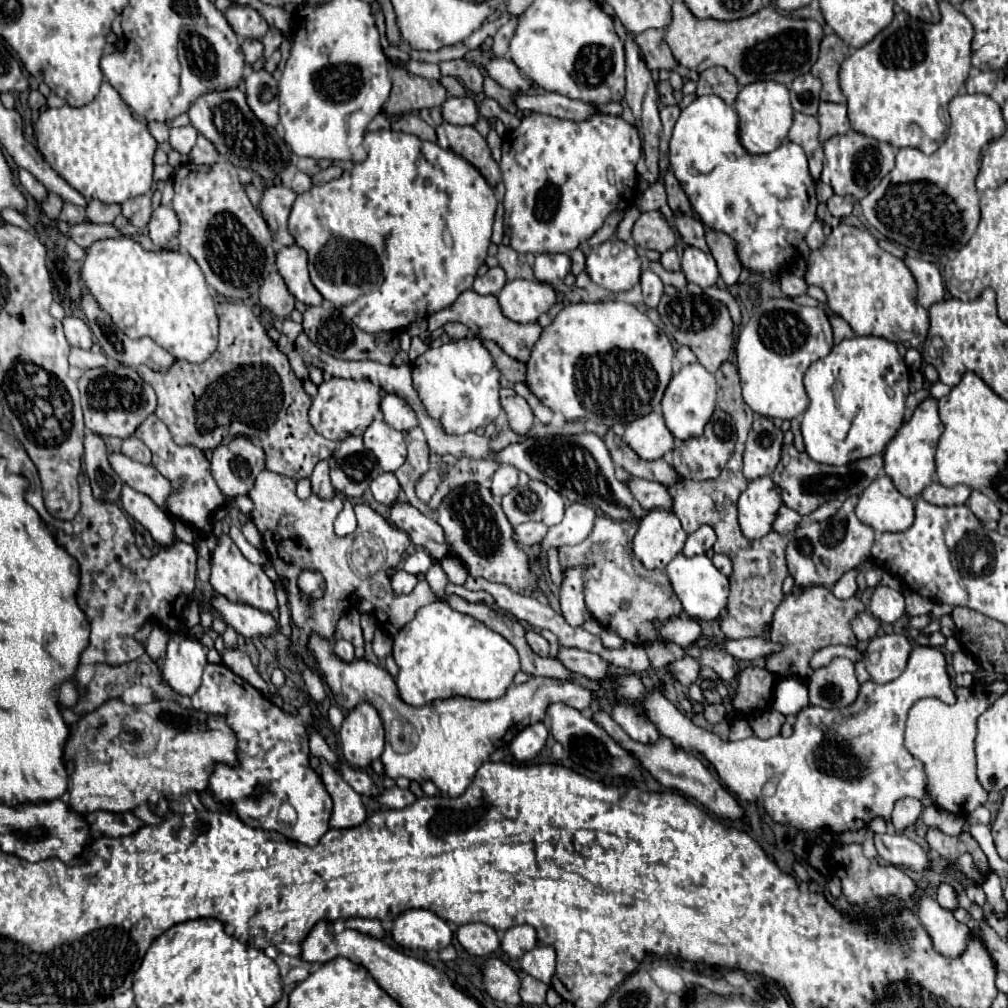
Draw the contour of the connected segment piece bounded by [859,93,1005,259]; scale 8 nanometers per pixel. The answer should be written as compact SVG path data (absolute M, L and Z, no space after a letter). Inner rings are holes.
M957 95L949 103L949 115L951 127L947 139L933 155L911 147L899 149L893 171L859 203L865 219L889 241L951 259L967 245L979 225L975 177L981 165L981 149L1003 135L1005 121L1001 107L989 95Z

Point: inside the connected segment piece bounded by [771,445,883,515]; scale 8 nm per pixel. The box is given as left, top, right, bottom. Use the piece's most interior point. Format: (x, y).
(805, 484)

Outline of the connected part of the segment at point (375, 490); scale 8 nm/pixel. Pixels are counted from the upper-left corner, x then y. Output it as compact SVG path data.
M381 473L379 477L375 477L371 481L371 493L373 493L375 501L379 501L383 505L395 503L399 491L401 491L401 487L399 487L399 481L393 473Z

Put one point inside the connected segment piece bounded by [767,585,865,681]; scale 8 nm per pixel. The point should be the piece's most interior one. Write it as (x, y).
(808, 619)

